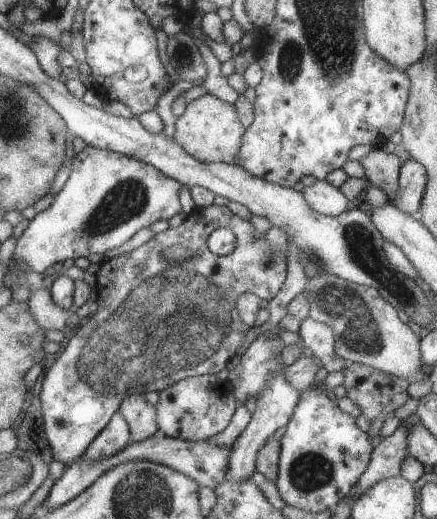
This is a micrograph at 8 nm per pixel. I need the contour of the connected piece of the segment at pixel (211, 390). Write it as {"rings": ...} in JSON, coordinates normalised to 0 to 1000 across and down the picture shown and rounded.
{"rings":[[[462,721],[460,724],[435,724],[389,740],[378,751],[364,753],[364,771],[355,780],[355,813],[375,840],[430,848],[432,852],[476,848],[478,842],[503,834],[526,811],[538,790],[542,773],[529,759],[515,736],[494,728],[492,721]]]}

